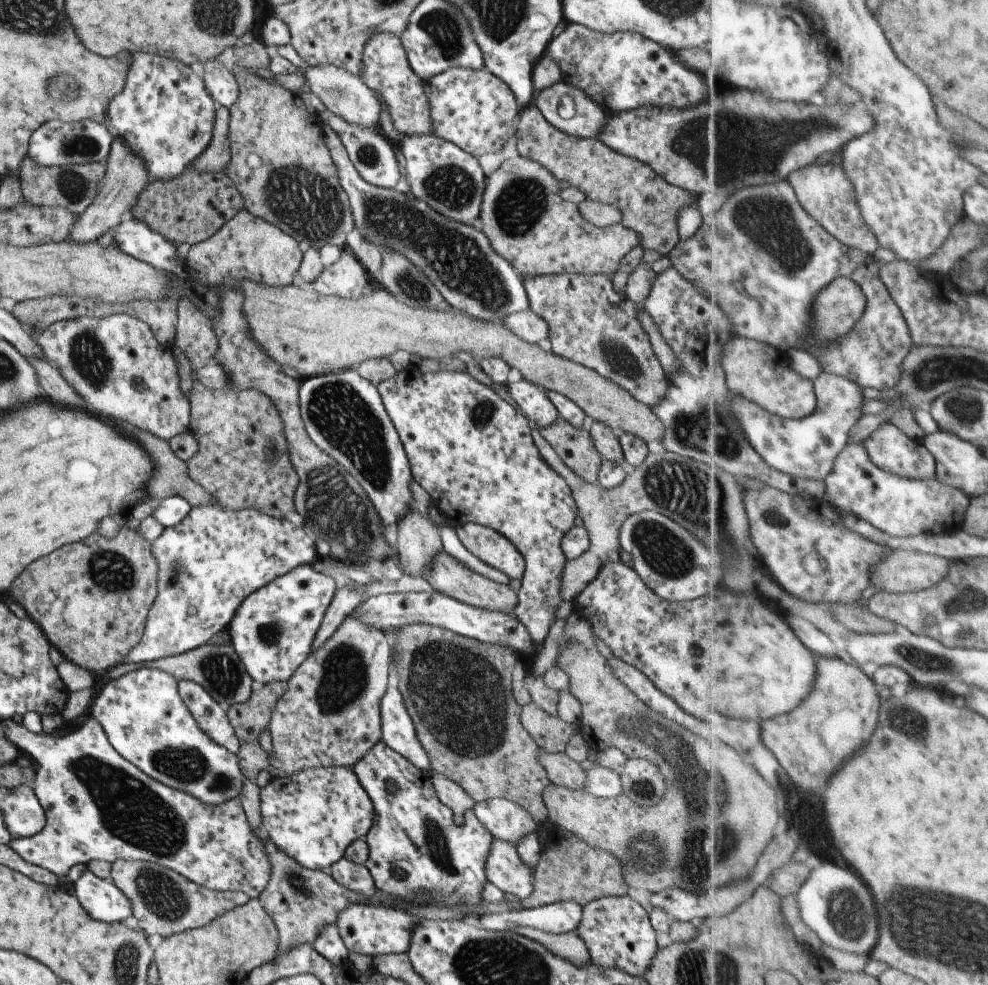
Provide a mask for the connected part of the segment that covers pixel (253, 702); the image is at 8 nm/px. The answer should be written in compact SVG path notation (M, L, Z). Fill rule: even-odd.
M277 681L275 683L255 684L250 690L250 697L239 704L231 704L226 710L226 717L236 734L238 740L238 751L236 759L243 777L255 782L257 774L266 768L267 755L260 747L258 734L268 728L268 722L271 720L271 713L275 708L275 703L280 696L283 696L286 683Z

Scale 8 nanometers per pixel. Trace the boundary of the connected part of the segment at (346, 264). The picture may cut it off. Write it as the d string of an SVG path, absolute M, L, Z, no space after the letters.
M341 248L339 258L331 263L328 267L314 278L312 283L313 288L322 295L336 296L342 299L352 299L361 296L361 290L368 282L367 272L361 269L362 264L355 258L355 255L349 250Z

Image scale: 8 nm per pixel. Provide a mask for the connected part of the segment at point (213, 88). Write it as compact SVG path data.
M211 59L205 63L203 84L215 104L229 108L238 95L236 72L229 73L221 64Z

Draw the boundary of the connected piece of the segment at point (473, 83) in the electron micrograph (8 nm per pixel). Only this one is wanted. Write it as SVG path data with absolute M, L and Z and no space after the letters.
M451 67L422 82L428 102L432 134L452 142L477 158L486 152L499 152L511 132L513 118L518 114L511 89L485 68Z

